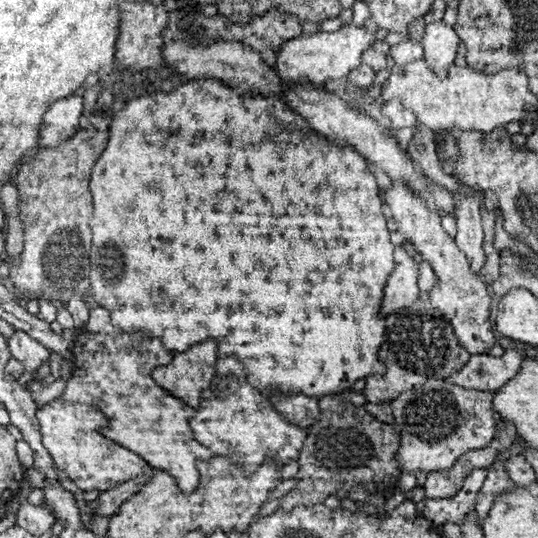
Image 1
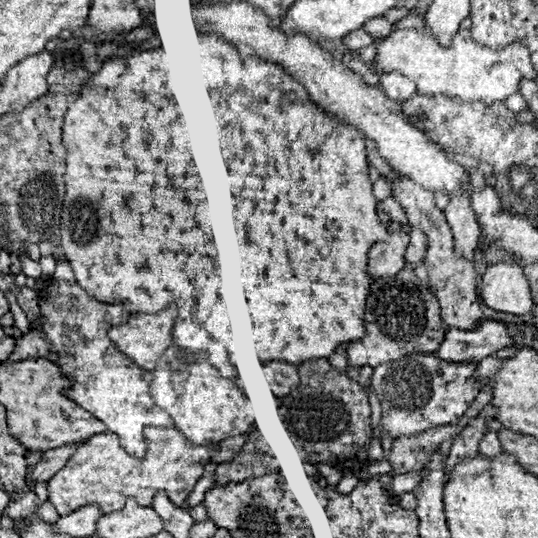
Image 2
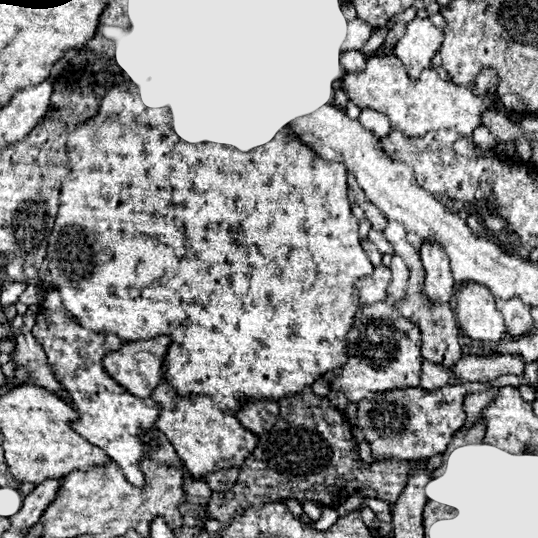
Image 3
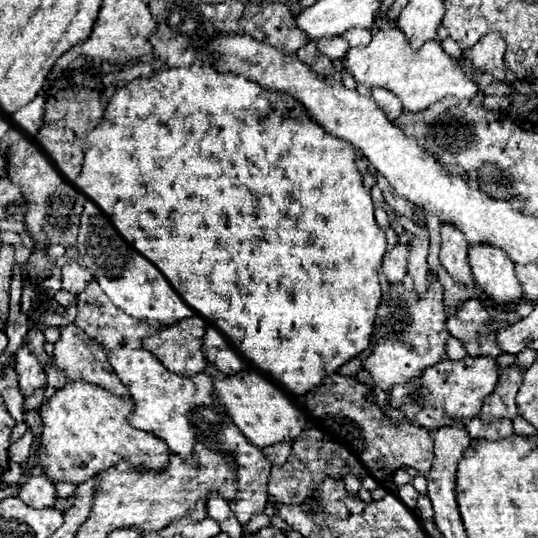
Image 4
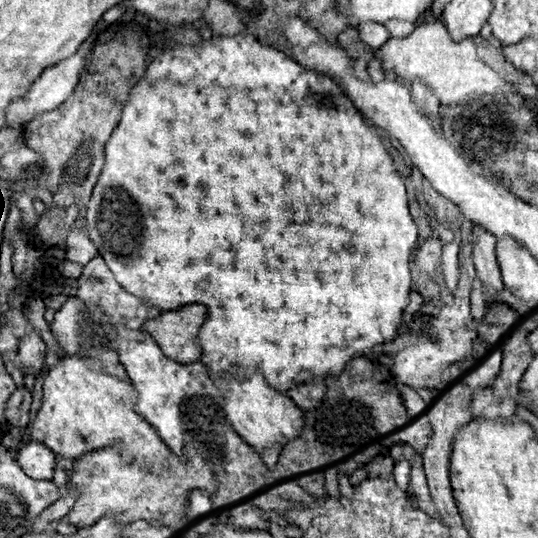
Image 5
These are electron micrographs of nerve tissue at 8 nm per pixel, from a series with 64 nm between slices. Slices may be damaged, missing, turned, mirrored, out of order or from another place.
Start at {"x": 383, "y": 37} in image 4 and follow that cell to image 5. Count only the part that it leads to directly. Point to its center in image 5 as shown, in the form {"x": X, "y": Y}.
{"x": 453, "y": 70}

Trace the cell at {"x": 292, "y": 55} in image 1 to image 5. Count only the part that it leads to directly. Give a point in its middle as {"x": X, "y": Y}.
{"x": 405, "y": 0}

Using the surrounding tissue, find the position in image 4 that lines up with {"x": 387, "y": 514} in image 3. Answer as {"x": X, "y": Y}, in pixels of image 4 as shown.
{"x": 424, "y": 490}

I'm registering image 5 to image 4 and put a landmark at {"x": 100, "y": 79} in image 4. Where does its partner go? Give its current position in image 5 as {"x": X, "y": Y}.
{"x": 146, "y": 36}

